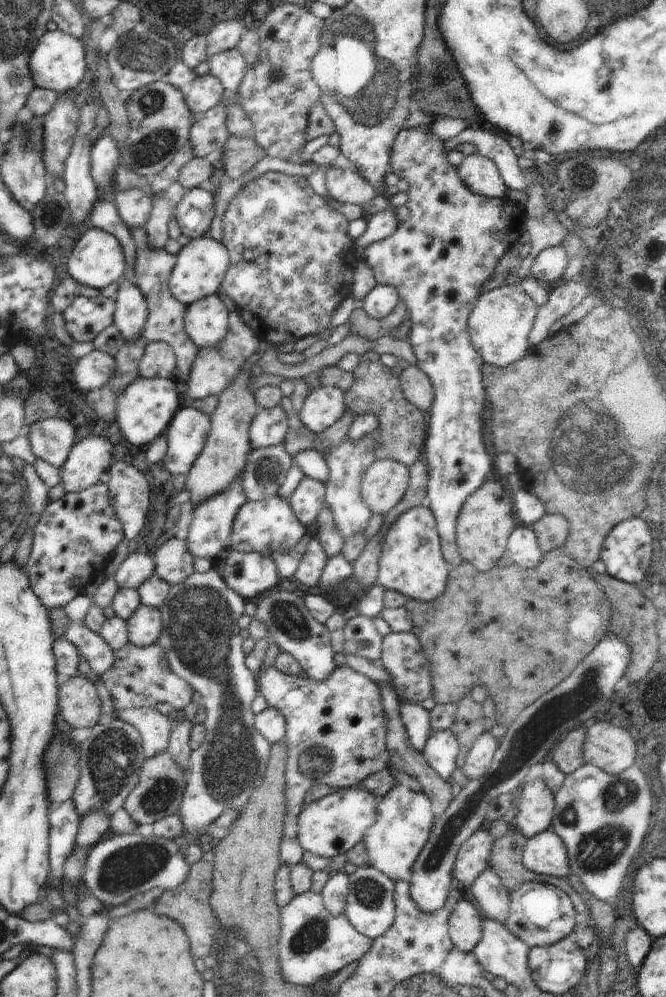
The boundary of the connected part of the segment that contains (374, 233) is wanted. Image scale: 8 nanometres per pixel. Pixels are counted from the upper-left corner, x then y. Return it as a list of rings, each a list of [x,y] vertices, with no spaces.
[[[385,209],[377,212],[368,222],[367,229],[361,237],[355,241],[355,255],[358,260],[363,256],[366,247],[376,241],[385,240],[396,233],[400,222],[393,209]]]

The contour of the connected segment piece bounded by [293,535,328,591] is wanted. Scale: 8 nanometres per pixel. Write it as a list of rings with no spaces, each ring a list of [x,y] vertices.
[[[312,536],[293,577],[313,591],[319,584],[327,559],[319,538]]]

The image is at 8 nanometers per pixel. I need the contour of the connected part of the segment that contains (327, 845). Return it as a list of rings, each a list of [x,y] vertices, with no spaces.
[[[359,787],[334,789],[332,793],[300,813],[298,840],[305,851],[319,857],[337,857],[347,852],[363,840],[367,830],[376,822],[382,797]]]

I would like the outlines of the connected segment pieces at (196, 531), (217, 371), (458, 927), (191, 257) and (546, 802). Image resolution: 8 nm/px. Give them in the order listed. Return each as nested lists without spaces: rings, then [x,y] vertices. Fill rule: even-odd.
[[[240,474],[240,477],[236,477],[231,485],[228,485],[222,492],[212,495],[195,506],[189,535],[186,539],[188,550],[194,558],[205,557],[214,561],[226,550],[224,540],[231,536],[235,516],[240,507],[247,501],[241,480],[242,474]]]
[[[237,310],[229,311],[229,325],[224,338],[215,345],[199,349],[191,366],[188,380],[183,385],[186,396],[194,399],[203,399],[210,395],[219,396],[225,386],[238,374],[243,362],[250,358],[261,344],[258,338],[244,324]]]
[[[466,896],[461,899],[448,920],[448,934],[455,948],[461,952],[471,952],[482,939],[482,924],[484,917]]]
[[[205,235],[197,239],[191,239],[177,254],[177,259],[169,278],[170,292],[185,305],[191,305],[208,295],[218,294],[218,289],[224,280],[228,267],[229,254],[224,243]]]
[[[542,778],[525,782],[520,796],[518,814],[512,826],[519,829],[526,839],[549,829],[554,809],[554,795]]]

